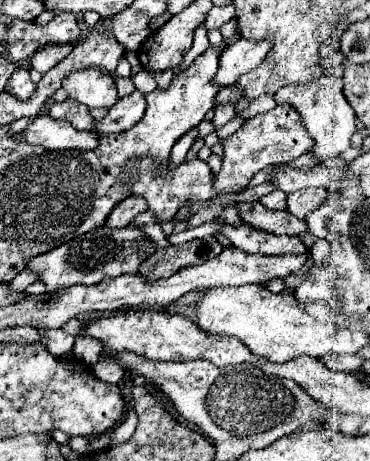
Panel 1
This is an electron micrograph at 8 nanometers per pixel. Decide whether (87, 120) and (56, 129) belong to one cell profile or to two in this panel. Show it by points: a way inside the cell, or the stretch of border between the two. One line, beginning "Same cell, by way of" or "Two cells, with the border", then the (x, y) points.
Two cells, with the border (45, 111), (52, 118), (65, 120), (66, 122), (72, 124), (72, 126), (74, 128), (77, 128), (78, 130), (95, 131)

